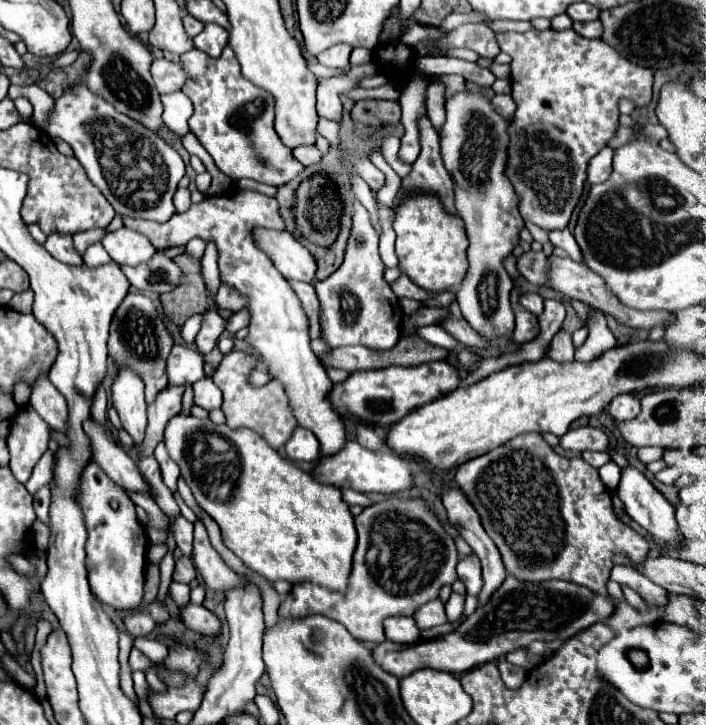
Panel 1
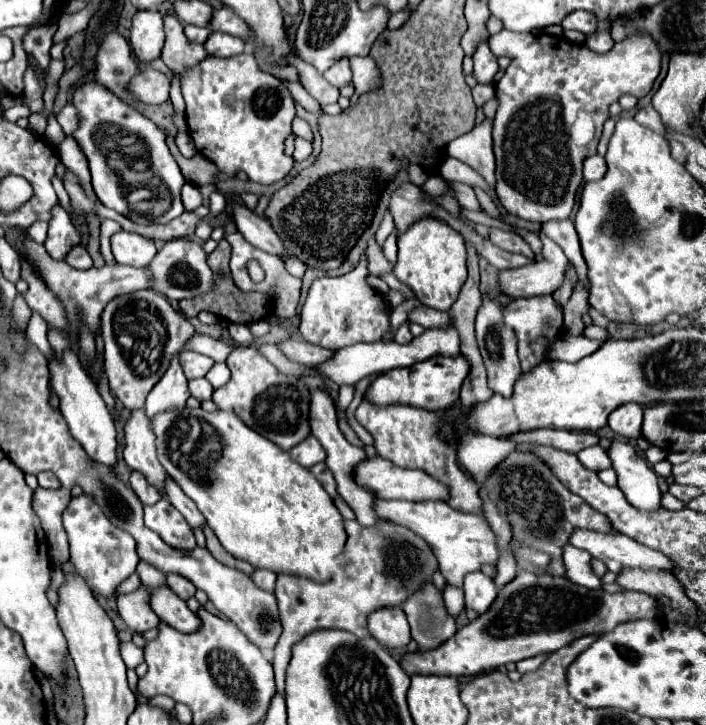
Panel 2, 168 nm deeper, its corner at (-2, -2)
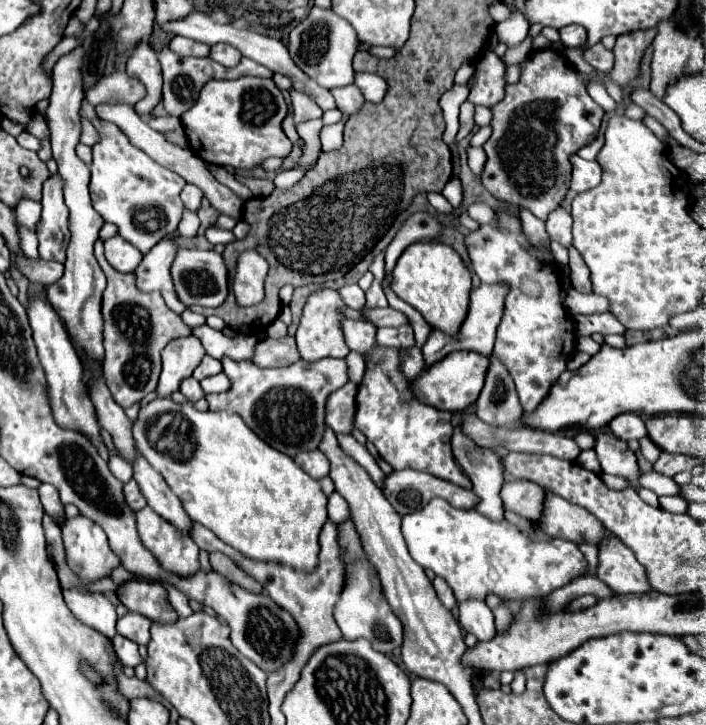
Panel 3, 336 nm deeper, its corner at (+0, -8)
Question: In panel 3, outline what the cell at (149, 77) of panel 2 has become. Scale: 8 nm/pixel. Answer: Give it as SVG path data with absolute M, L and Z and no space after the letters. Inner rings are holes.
M113 72L109 76L103 76L95 88L85 94L85 98L95 106L99 102L135 106L141 98L145 98L145 86L141 86L141 82L135 78L129 78L127 72Z

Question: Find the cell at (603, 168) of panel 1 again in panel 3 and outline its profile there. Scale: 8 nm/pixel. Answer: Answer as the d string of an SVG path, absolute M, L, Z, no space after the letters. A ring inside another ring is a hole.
M571 156L573 164L573 176L571 176L571 190L573 192L585 192L595 188L601 182L601 166L597 162L583 160L581 156Z

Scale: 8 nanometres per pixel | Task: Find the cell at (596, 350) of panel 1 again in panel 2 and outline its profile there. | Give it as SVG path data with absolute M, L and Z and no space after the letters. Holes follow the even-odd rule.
M551 220L551 222L543 224L541 230L563 248L565 256L569 258L569 262L577 270L577 278L581 282L585 282L585 286L589 288L589 284L587 284L587 266L585 266L585 260L583 260L583 254L581 254L581 246L579 246L579 238L577 238L573 222L571 220Z

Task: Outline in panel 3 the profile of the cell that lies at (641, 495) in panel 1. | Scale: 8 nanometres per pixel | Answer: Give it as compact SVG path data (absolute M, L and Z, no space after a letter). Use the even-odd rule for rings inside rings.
M599 434L595 438L595 452L599 456L601 468L605 474L621 476L633 484L633 488L639 488L639 476L641 470L637 466L635 454L629 450L625 440L615 438L613 434Z

